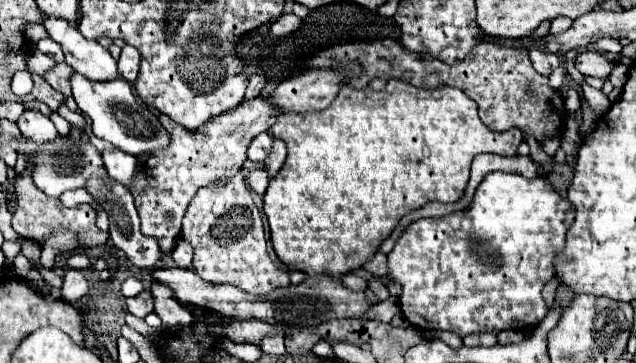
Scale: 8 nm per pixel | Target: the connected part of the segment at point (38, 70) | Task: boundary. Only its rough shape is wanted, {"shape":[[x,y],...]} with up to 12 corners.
{"shape":[[30,46],[28,70],[46,74],[56,62]]}

